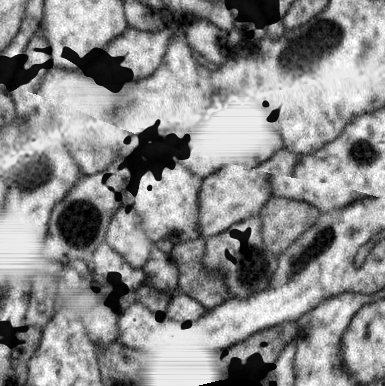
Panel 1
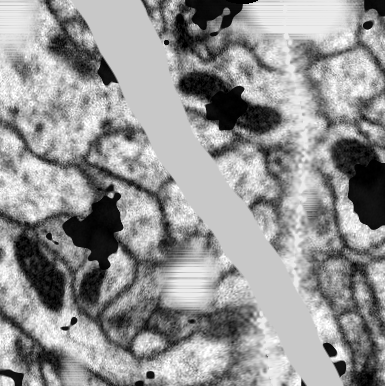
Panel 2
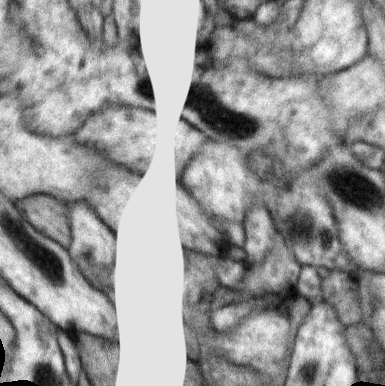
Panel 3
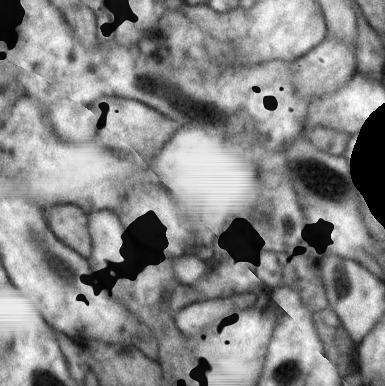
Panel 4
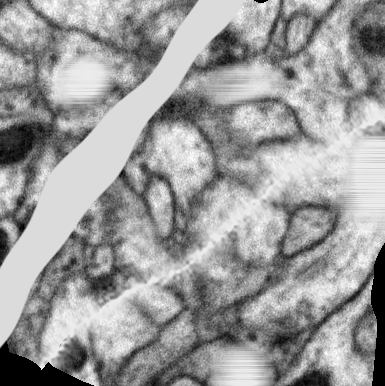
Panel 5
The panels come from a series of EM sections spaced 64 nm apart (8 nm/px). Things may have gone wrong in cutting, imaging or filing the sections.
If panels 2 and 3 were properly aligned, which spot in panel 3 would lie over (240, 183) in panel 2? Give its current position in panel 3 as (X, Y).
(228, 192)

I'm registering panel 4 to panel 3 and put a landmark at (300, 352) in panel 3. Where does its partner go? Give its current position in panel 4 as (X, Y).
(275, 352)

